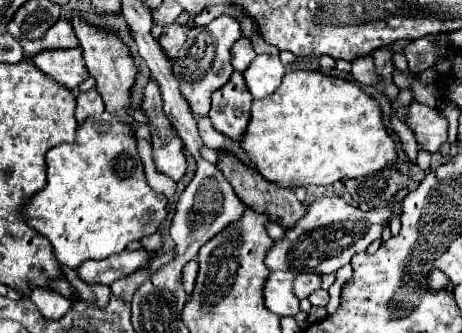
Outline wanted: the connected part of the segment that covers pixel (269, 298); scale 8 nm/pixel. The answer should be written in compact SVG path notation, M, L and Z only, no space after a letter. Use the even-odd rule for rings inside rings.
M274 271L264 285L266 309L278 315L294 317L300 311L300 299L294 295L294 273Z

